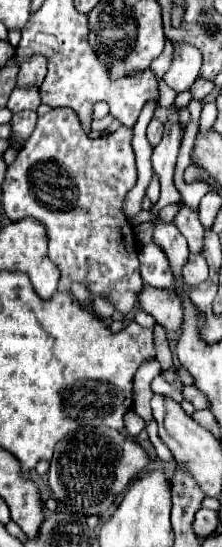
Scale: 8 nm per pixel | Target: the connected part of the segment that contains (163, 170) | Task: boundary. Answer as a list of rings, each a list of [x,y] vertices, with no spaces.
[[[173,105],[171,107],[159,107],[155,111],[155,117],[161,117],[161,121],[165,125],[165,135],[163,135],[161,143],[153,147],[153,155],[151,155],[153,173],[157,175],[160,183],[160,197],[149,212],[142,210],[139,215],[131,219],[133,225],[150,221],[165,206],[182,200],[181,194],[173,185],[173,171],[175,171],[177,153],[179,153],[179,145],[181,145],[181,131],[179,131],[181,123],[177,119]]]

